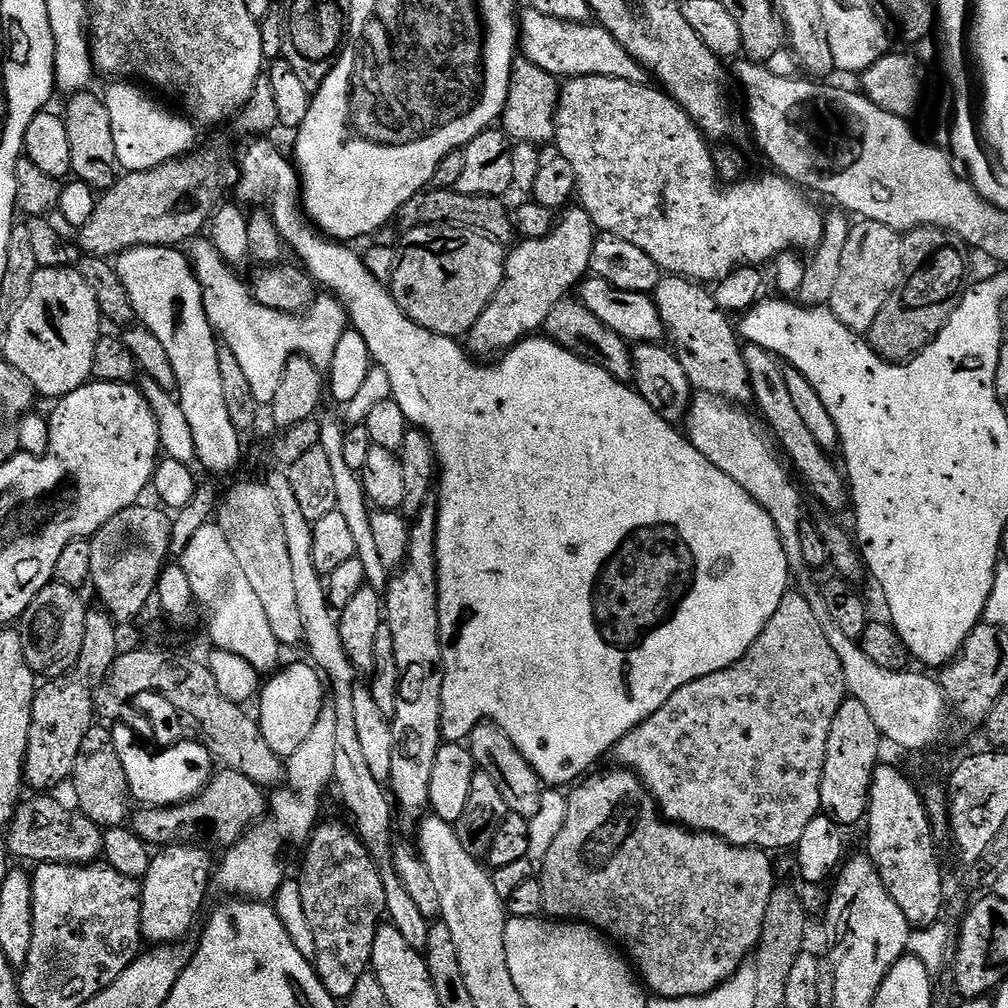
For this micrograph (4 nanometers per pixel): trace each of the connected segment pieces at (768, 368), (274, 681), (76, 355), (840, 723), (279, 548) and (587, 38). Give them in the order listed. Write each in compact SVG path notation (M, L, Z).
M748 344L744 348L744 357L750 374L755 407L760 407L759 415L769 433L778 441L787 463L798 476L800 474L799 479L816 495L822 507L829 508L832 512L840 512L844 507L847 509L850 504L850 489L845 473L838 467L837 461L836 464L832 461L833 457L829 452L822 450L822 446L818 446L814 434L806 430L806 425L802 422L798 409L790 398L790 389L786 387L781 361L756 344Z
M311 663L292 664L289 668L281 667L267 677L259 693L259 700L258 723L262 738L266 738L266 746L270 746L276 756L287 758L294 754L294 750L298 750L298 746L302 746L302 742L306 742L310 730L314 730L318 714L326 706L326 684L321 673Z
M75 267L37 268L34 282L30 282L30 290L22 302L14 310L10 318L10 326L6 330L6 342L2 346L3 363L14 366L18 374L22 374L36 391L37 397L52 396L59 398L78 390L92 380L94 366L94 346L98 346L102 335L102 317L100 307L94 298L94 290L86 286L86 278Z
M845 698L834 722L830 722L830 738L826 742L826 766L822 770L821 813L838 825L849 826L865 819L868 814L870 786L876 765L881 763L882 737L862 702Z
M267 483L240 484L228 492L228 497L221 499L218 504L218 523L222 534L226 534L226 542L230 542L230 550L234 550L234 558L238 558L238 566L242 566L251 588L258 594L274 638L282 646L300 644L304 638L302 618L298 615L298 602L294 598L294 573L290 566L290 553L286 547L286 534L282 530L282 516L278 514L278 506L274 503L274 496L270 494Z
M525 7L518 16L518 48L523 59L542 66L546 74L557 78L573 76L601 76L618 78L631 84L648 84L650 74L638 63L599 22L570 22L550 18L550 14L538 14L538 10Z

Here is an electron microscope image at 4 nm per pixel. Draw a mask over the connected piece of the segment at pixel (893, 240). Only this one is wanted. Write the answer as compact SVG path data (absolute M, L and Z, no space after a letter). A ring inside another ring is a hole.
M860 220L852 224L850 234L846 238L846 251L842 254L842 271L834 286L834 298L830 311L851 332L867 334L874 326L874 318L882 314L886 302L896 295L904 279L904 242L901 233L895 232L890 226L882 226L882 222Z

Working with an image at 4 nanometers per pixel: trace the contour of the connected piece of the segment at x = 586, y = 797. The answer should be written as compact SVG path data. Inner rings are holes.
M615 771L604 772L601 776L593 775L588 778L593 778L593 780L585 779L583 782L577 783L567 793L566 823L562 826L561 832L558 833L558 838L554 838L550 851L546 853L546 858L538 868L544 911L554 920L579 922L600 929L605 936L611 938L623 949L627 959L634 965L645 989L653 997L661 1000L677 1000L678 998L705 996L707 992L713 992L715 988L725 984L739 968L745 967L747 960L744 959L747 956L749 959L753 955L756 945L760 943L762 926L766 918L766 906L770 906L772 889L778 884L775 874L772 873L773 857L767 851L734 846L709 832L694 832L691 828L673 824L663 819L659 808L656 807L656 799L648 793L648 787L636 775L635 771Z

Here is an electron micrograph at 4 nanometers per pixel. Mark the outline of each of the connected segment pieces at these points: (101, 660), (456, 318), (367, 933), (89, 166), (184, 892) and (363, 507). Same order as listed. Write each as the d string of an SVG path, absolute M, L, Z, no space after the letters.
M94 606L88 608L86 614L86 634L82 634L82 654L78 654L78 662L75 668L66 676L49 679L41 683L36 690L32 717L30 718L30 738L26 746L26 762L24 763L24 783L37 793L44 794L49 790L56 790L60 783L67 781L74 770L74 762L78 762L78 750L82 750L82 738L94 726L92 716L97 715L96 697L94 686L107 679L112 670L112 663L122 652L118 625L103 607Z
M409 228L403 235L390 281L394 302L415 324L434 334L467 337L502 286L505 245L469 228Z
M326 820L317 823L303 849L304 865L300 868L298 883L302 910L306 910L306 922L310 922L310 931L314 934L315 970L333 1000L346 1002L354 994L358 978L369 971L376 931L388 907L380 864L372 859L367 846L347 823Z
M85 90L67 97L68 105L62 109L66 134L70 141L72 176L97 190L107 190L118 179L118 165L114 150L114 129L110 127L110 110L103 99L92 90Z
M169 844L153 855L140 886L140 934L149 945L181 943L185 939L184 935L195 926L196 915L203 910L204 899L208 896L208 884L210 888L214 880L212 856L209 849L194 844Z
M323 414L319 417L320 424L320 445L329 456L330 466L333 471L334 486L337 491L336 511L342 514L342 518L349 524L350 534L353 535L357 560L362 562L364 579L367 587L375 590L375 592L384 593L388 589L388 581L390 579L390 570L382 565L382 558L379 557L378 550L375 547L374 534L371 533L370 516L371 509L364 492L363 481L361 477L350 469L350 466L343 459L343 443L344 428L341 421L330 415Z

